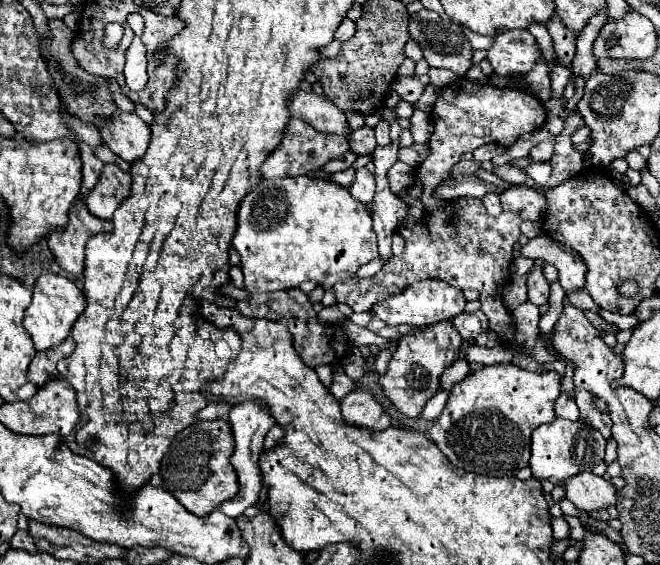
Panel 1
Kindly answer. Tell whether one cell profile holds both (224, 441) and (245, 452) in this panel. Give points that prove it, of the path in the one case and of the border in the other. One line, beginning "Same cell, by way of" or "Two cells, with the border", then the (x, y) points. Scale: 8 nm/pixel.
Two cells, with the border (238, 479), (236, 470), (232, 467), (232, 463), (230, 463), (230, 459), (235, 451), (235, 441), (234, 434), (232, 433), (232, 424), (228, 418)

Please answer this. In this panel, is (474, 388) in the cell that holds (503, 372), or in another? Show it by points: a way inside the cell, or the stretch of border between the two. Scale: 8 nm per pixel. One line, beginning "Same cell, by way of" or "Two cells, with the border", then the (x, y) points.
Same cell, by way of (495, 374)

